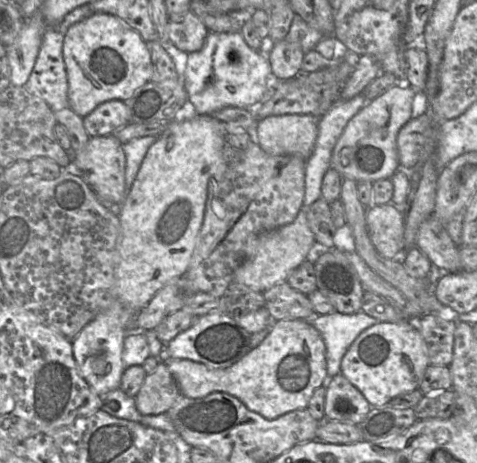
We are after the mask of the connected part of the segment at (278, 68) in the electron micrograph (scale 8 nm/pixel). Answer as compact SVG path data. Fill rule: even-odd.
M285 39L274 43L267 60L275 80L290 80L301 73L305 54L298 43L288 42Z

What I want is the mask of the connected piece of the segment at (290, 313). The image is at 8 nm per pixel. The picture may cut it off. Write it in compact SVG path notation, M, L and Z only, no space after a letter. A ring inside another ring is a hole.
M286 281L274 285L263 294L273 321L310 319L316 315L307 295L293 289Z

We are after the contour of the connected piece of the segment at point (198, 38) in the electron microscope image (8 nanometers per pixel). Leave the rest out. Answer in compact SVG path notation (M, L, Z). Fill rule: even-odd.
M192 12L168 17L168 41L186 53L199 51L205 43L209 30Z

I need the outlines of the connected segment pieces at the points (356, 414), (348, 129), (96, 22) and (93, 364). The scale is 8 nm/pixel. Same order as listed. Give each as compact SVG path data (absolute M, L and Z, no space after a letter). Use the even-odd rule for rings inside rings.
M341 373L325 386L325 418L329 421L359 424L371 410L363 394Z
M406 83L395 84L380 96L368 101L345 126L333 148L330 167L336 170L342 179L351 179L357 183L360 181L375 182L381 179L391 179L400 167L396 143L397 135L400 129L413 117L414 104L427 106L427 98L424 93L418 93Z
M92 13L66 30L63 59L69 107L82 118L104 102L130 99L153 75L148 43L123 20L107 13Z
M101 312L72 340L73 356L80 374L98 395L120 387L125 370L122 352L127 333L118 315Z

